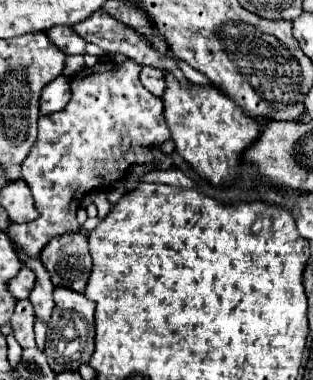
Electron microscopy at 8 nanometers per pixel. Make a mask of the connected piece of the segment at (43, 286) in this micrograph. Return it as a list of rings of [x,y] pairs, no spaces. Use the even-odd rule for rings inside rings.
[[[18,254],[18,258],[20,258],[20,262],[24,266],[32,268],[34,274],[36,274],[36,284],[34,284],[34,290],[30,292],[30,298],[28,300],[34,306],[36,318],[48,322],[50,320],[50,314],[52,314],[52,308],[54,308],[54,302],[52,302],[54,284],[50,282],[50,276],[48,276],[46,268],[42,266],[40,258],[22,258],[22,254]]]

